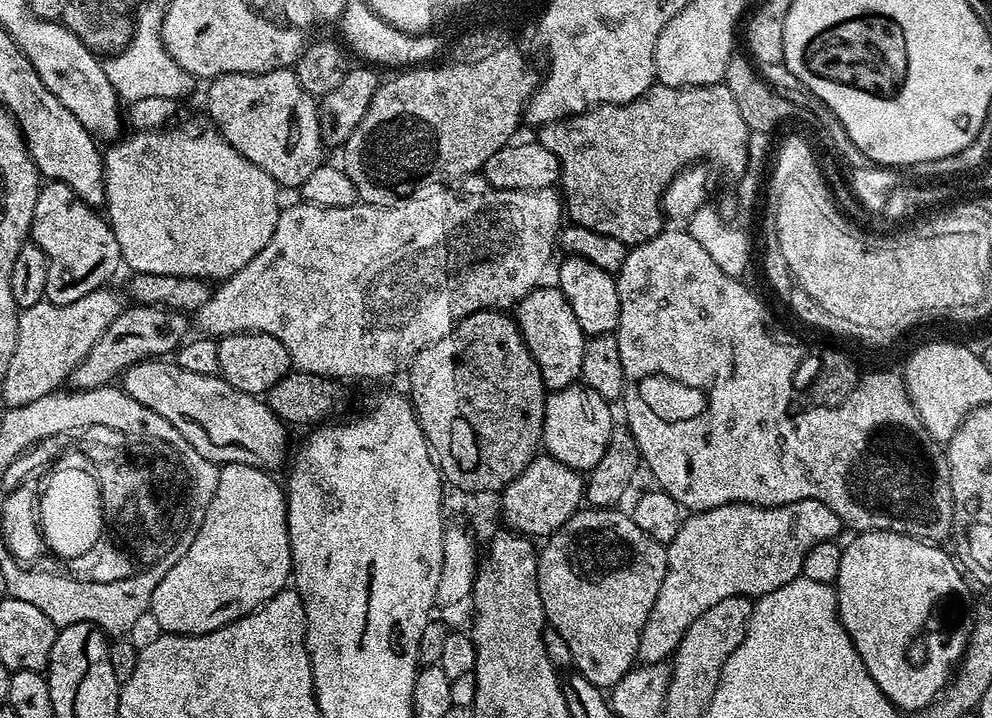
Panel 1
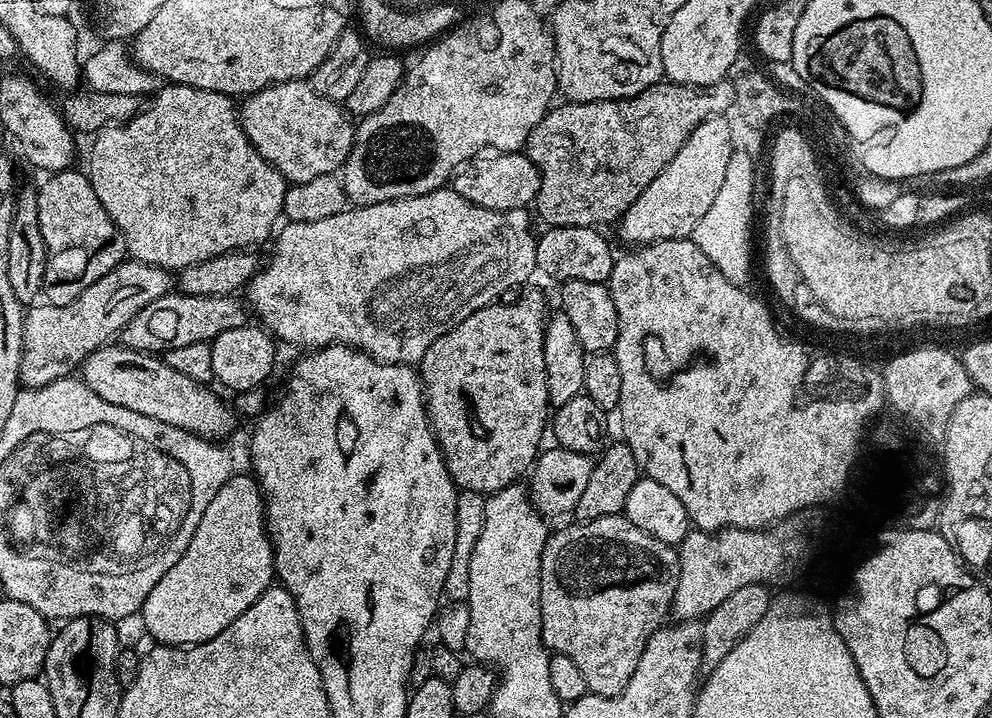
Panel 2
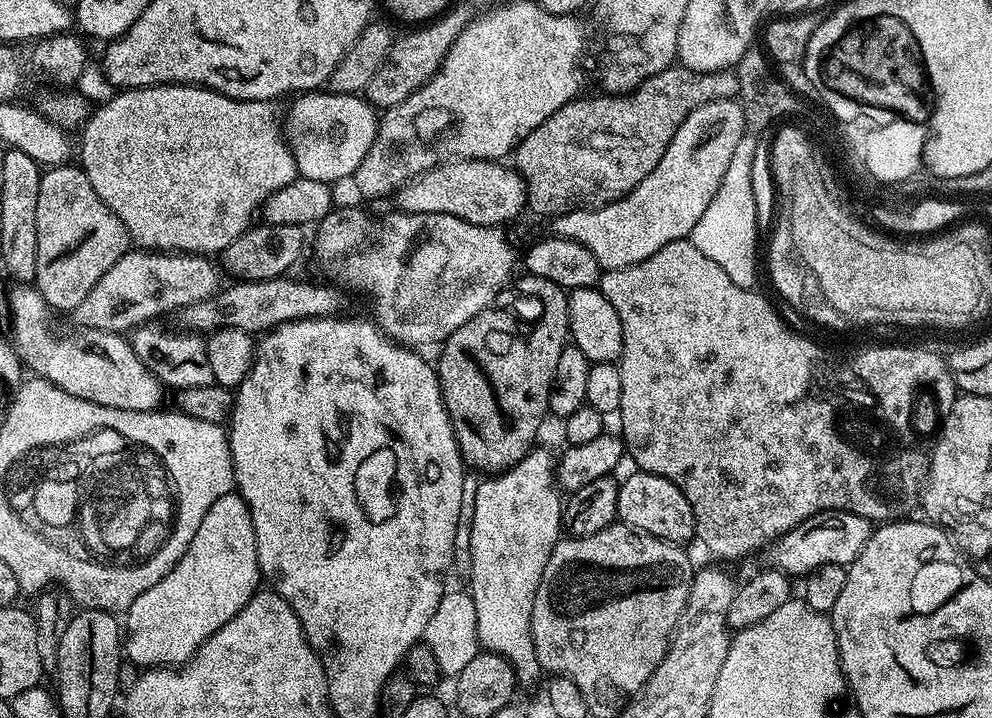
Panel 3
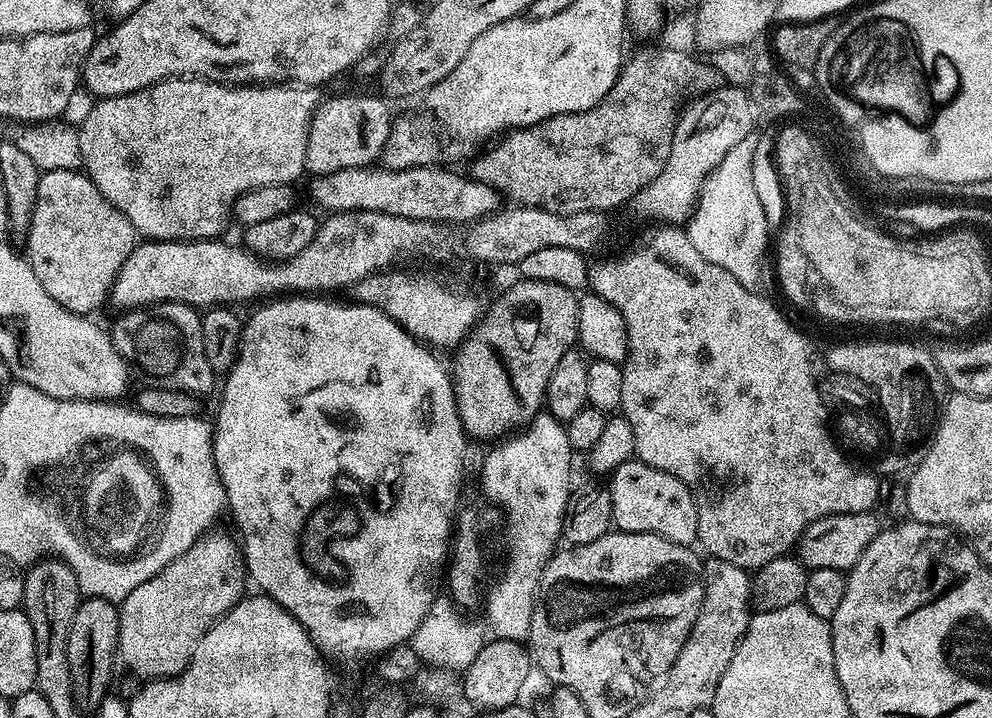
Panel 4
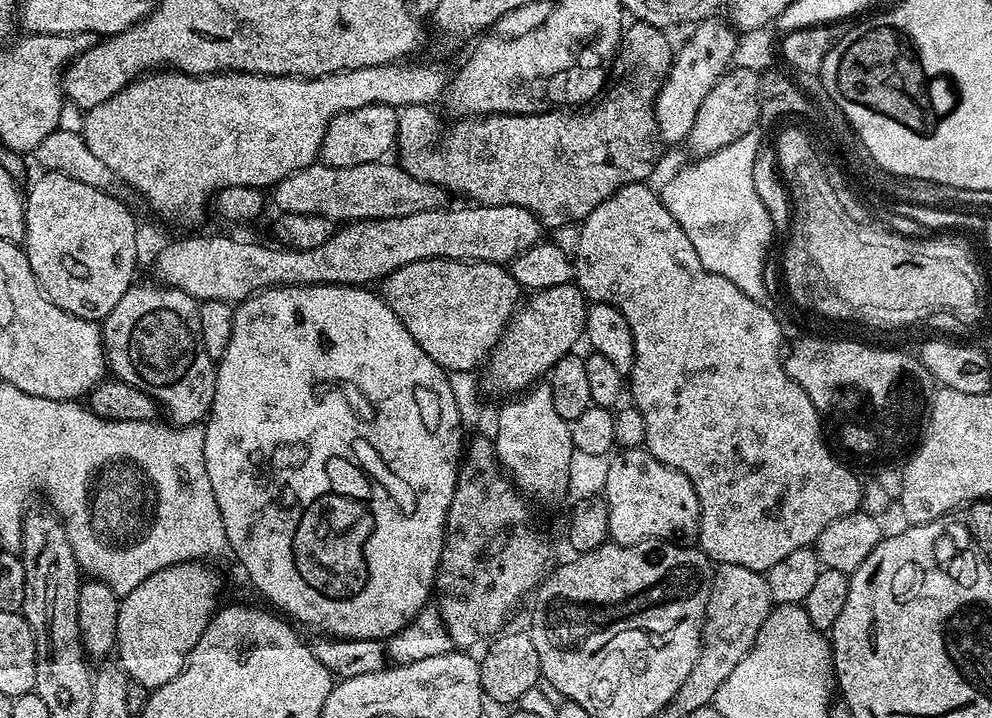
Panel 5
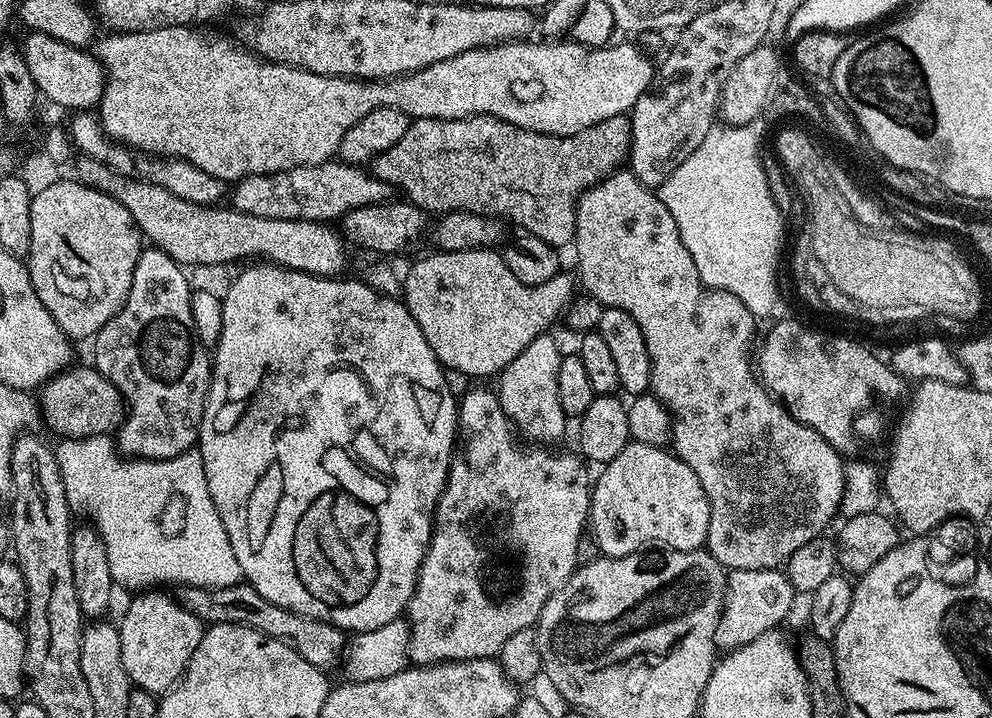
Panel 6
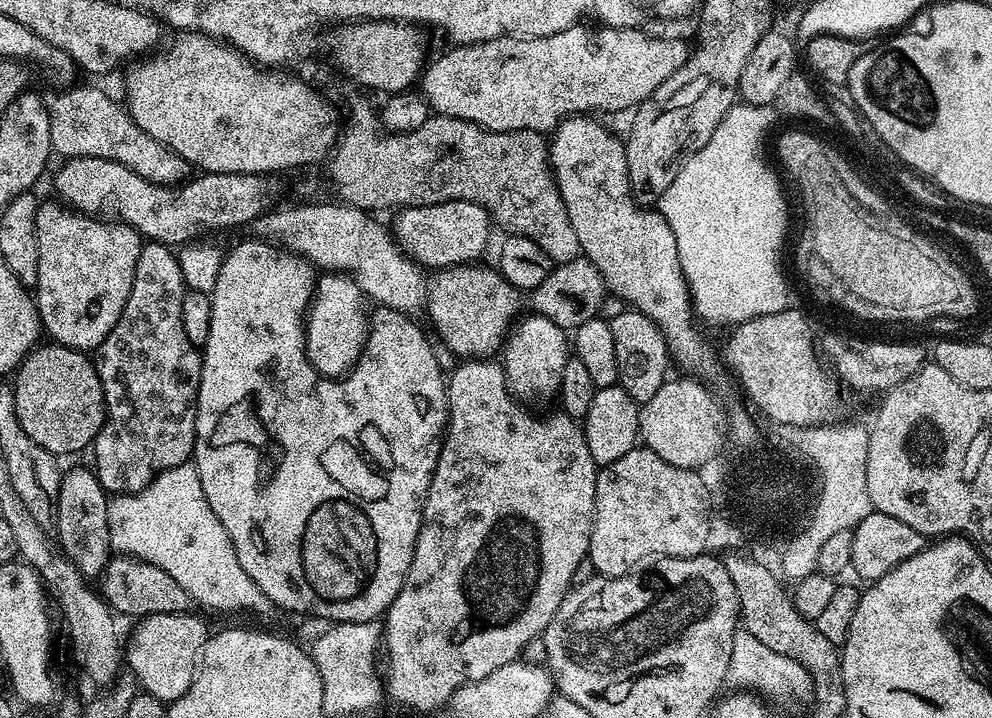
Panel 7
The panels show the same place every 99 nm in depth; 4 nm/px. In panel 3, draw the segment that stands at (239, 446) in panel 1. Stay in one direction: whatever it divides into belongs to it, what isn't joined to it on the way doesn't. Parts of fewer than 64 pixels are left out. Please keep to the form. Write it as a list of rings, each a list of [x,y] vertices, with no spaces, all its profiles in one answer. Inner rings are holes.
[[[24,286],[20,290],[12,296],[10,339],[21,365],[32,371],[29,373],[48,380],[66,394],[74,394],[98,406],[135,412],[154,412],[161,407],[165,385],[140,361],[135,347],[127,344],[123,335],[88,330],[80,334],[84,336],[54,340],[48,336],[50,309],[44,299],[31,287]]]

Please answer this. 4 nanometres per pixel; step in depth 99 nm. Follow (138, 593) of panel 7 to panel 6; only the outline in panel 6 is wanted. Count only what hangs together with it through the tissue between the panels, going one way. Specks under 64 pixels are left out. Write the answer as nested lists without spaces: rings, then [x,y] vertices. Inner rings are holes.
[[[247,582],[221,588],[199,588],[186,584],[177,587],[174,596],[180,601],[182,607],[193,612],[205,625],[241,624],[250,626],[270,638],[286,642],[298,654],[302,654],[302,658],[306,658],[310,666],[320,669],[325,674],[331,673],[331,668],[341,667],[350,643],[343,628],[334,626],[330,622],[306,618],[282,606],[274,606],[274,602],[266,602],[266,598],[262,598],[262,594],[258,594],[258,590],[254,590]]]

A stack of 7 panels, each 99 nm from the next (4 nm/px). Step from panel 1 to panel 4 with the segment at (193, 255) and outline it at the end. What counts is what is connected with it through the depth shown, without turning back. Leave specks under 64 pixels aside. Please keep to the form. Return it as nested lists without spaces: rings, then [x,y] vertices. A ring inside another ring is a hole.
[[[177,78],[161,80],[153,85],[156,92],[148,96],[148,108],[144,108],[144,140],[136,140],[136,152],[116,152],[116,184],[100,184],[98,190],[136,228],[141,237],[148,240],[214,240],[227,226],[233,215],[236,200],[244,192],[249,192],[271,184],[295,185],[300,175],[305,175],[308,162],[308,126],[318,103],[317,89],[312,86],[289,86],[269,84],[267,86],[229,86],[213,84],[199,78]]]

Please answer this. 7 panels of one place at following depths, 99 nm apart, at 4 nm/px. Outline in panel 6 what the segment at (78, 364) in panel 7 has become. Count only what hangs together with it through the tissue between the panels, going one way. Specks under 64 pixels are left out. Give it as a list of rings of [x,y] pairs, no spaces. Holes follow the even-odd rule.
[[[69,366],[65,368],[64,371],[53,376],[47,384],[39,389],[39,415],[42,417],[42,420],[45,420],[45,422],[48,423],[49,430],[57,432],[57,437],[60,438],[77,440],[78,438],[86,438],[87,436],[106,436],[115,433],[126,419],[124,395],[122,395],[101,372],[97,372],[95,367],[76,367],[77,366]]]

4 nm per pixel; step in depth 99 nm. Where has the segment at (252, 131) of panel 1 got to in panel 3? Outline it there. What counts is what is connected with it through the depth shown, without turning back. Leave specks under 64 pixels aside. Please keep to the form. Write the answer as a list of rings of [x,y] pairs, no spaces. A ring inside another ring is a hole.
[[[313,90],[297,95],[296,100],[288,108],[288,117],[282,120],[282,136],[287,143],[292,158],[296,163],[296,171],[300,176],[314,178],[318,182],[326,182],[335,185],[336,180],[344,180],[351,177],[366,158],[366,150],[374,142],[376,125],[378,123],[377,109],[373,108],[363,95],[347,96],[346,94],[334,94],[327,90]]]

